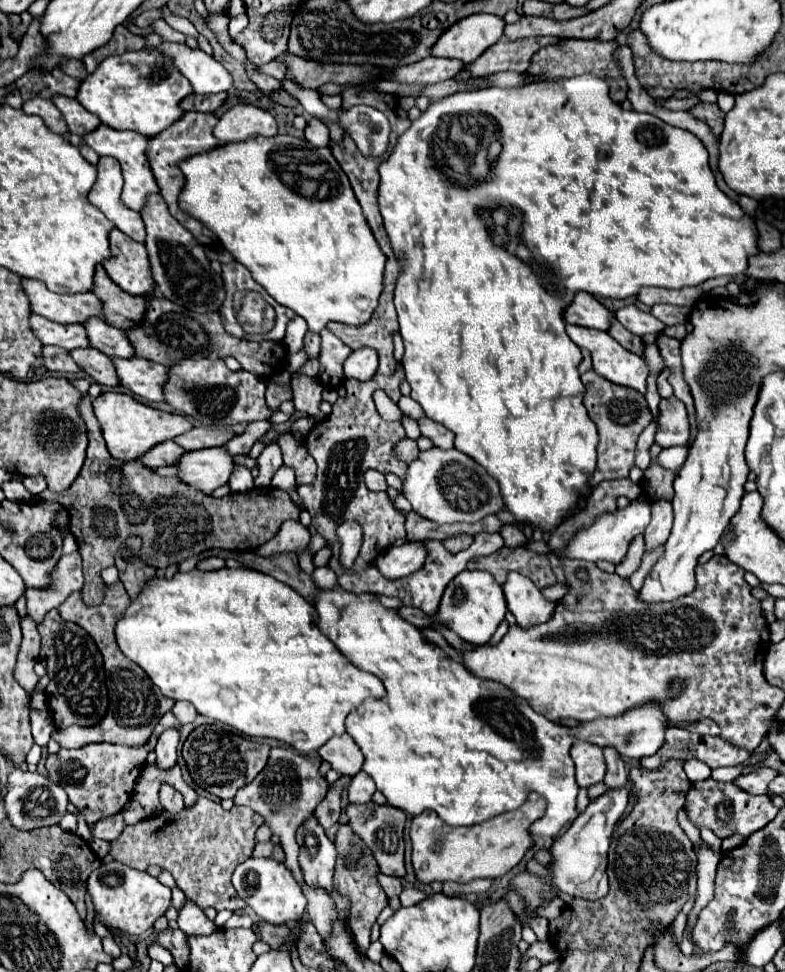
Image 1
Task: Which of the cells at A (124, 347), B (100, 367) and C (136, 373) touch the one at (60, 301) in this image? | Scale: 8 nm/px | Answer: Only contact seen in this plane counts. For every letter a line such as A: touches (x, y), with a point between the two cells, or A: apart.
A: touches (91, 317)
B: apart
C: apart

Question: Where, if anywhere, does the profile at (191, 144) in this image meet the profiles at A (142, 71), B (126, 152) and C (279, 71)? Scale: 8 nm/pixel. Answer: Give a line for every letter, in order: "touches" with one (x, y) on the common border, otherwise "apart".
A: touches (167, 126)
B: touches (150, 167)
C: apart

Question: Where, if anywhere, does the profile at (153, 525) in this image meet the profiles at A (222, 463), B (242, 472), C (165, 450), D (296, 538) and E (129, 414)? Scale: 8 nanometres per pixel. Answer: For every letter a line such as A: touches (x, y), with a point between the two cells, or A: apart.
A: touches (192, 487)
B: touches (242, 491)
C: touches (144, 464)
D: touches (276, 533)
E: touches (104, 439)

